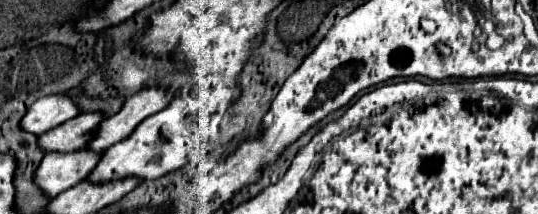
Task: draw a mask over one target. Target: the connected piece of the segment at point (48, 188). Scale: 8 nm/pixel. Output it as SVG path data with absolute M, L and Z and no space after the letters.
M77 150L77 152L59 152L59 154L45 154L37 168L37 184L47 196L55 198L63 190L83 182L93 168L99 164L103 152L89 152L89 150Z

